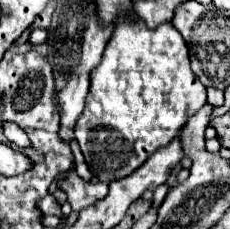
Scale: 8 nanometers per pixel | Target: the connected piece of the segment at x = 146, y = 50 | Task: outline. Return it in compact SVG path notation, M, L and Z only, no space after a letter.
M139 18L117 22L101 64L91 72L85 110L75 126L75 138L91 174L103 182L121 180L133 174L157 148L167 146L175 136L179 136L181 126L185 126L185 122L205 106L205 100L205 86L197 82L197 76L189 66L189 48L169 22L155 30L147 28Z

